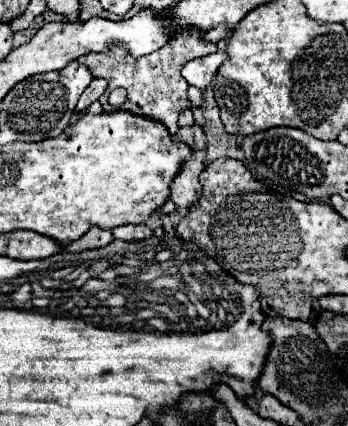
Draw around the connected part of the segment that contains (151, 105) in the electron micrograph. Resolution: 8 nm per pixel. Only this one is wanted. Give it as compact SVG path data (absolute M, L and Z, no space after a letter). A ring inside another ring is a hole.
M182 29L182 33L176 33L164 47L160 47L158 51L144 55L140 59L134 59L134 57L130 57L130 53L122 53L122 49L118 49L118 51L108 51L108 53L86 53L84 57L78 57L78 61L82 65L86 65L92 75L106 79L107 89L100 97L102 109L106 113L112 113L114 109L124 109L124 111L130 111L136 115L152 117L152 119L158 119L164 125L168 125L170 133L174 135L178 131L180 111L190 107L188 97L186 97L188 83L182 81L180 69L190 59L214 53L214 49L216 49L214 43L202 41L202 35L198 33L198 29ZM116 87L126 87L126 91L130 95L122 107L112 107L108 101L110 92Z

